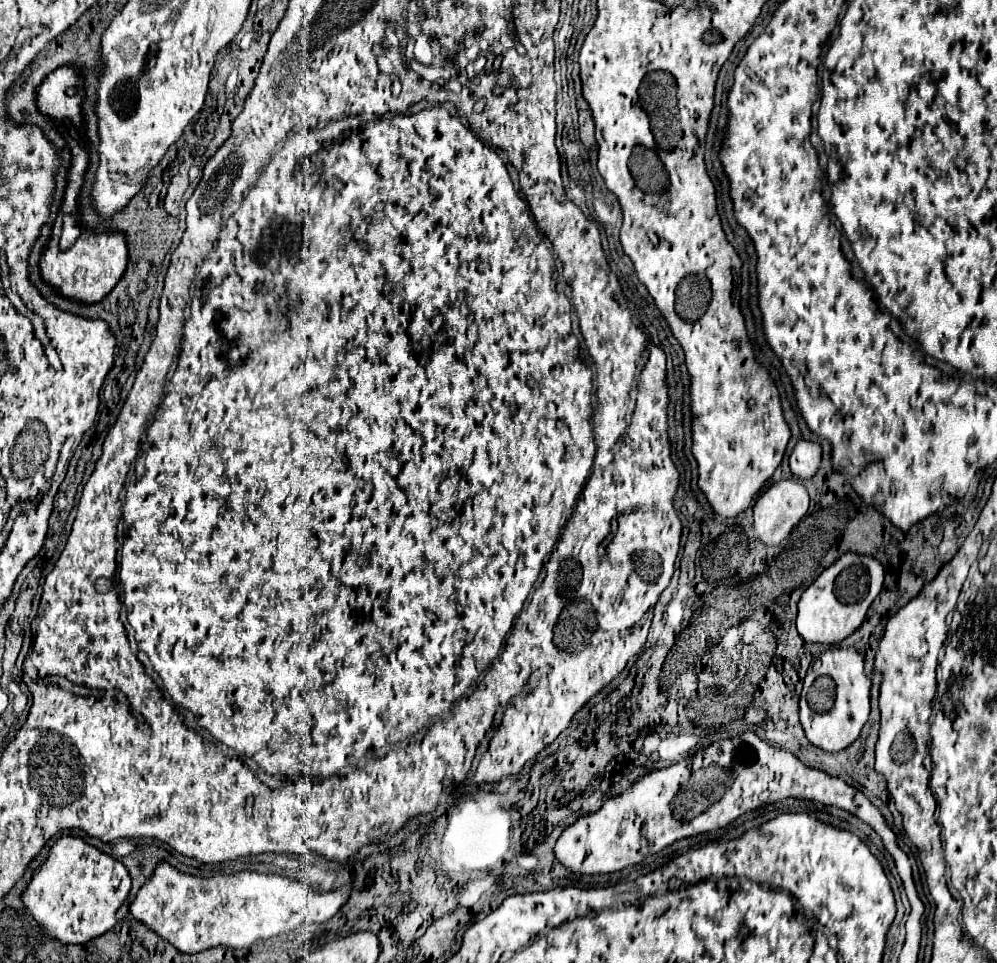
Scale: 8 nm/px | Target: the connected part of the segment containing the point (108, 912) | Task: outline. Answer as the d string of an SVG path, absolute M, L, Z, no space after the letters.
M63 836L51 846L47 860L33 872L21 902L39 926L41 946L53 940L85 944L115 926L115 912L125 902L129 890L131 878L119 860L99 852L79 836Z

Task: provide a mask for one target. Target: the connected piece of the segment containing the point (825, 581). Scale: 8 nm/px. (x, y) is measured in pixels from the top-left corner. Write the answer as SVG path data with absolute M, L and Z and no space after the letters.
M843 554L805 590L799 600L797 632L807 644L835 646L849 638L865 620L867 608L879 596L883 586L883 566L875 558Z

